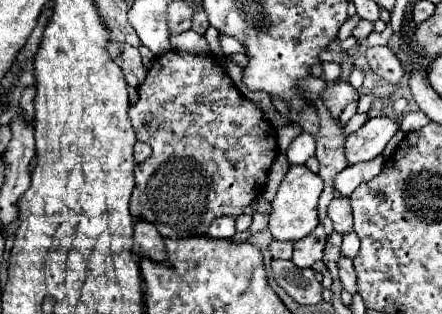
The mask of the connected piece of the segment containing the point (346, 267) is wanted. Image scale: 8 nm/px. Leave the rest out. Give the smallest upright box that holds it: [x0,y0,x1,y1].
[337,256,357,294]

